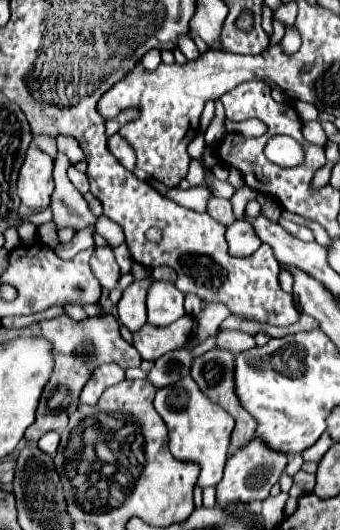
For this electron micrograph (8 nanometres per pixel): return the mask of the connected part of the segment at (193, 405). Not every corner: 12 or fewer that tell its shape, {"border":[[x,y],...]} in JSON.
{"border":[[190,377],[158,391],[170,453],[218,485],[234,419]]}

